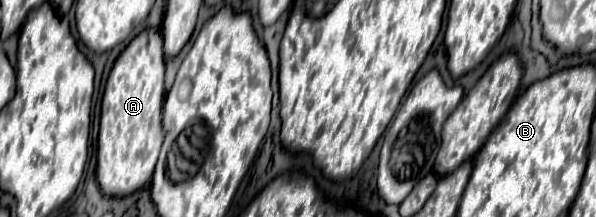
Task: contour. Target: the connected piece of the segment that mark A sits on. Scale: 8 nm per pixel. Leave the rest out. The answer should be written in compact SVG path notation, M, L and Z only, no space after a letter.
M159 30L139 32L115 60L101 100L97 138L97 182L107 196L127 196L143 188L151 176L163 144L161 108L165 100L165 56Z

